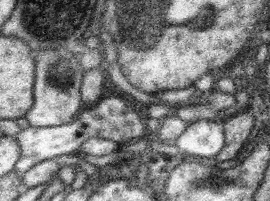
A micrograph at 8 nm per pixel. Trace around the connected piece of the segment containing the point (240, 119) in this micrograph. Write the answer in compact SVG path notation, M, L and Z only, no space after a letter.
M248 111L236 113L232 117L225 118L223 121L224 144L214 157L214 160L234 159L236 152L242 148L244 140L248 138L252 130L253 114Z

